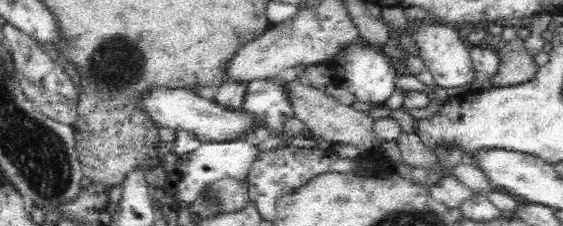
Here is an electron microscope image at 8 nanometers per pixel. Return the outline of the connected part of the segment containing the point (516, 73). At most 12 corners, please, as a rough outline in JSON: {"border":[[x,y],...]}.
{"border":[[516,36],[497,51],[493,85],[523,84],[539,66]]}

